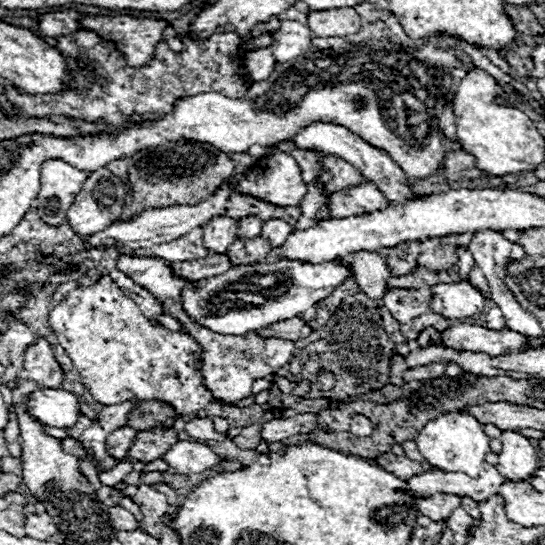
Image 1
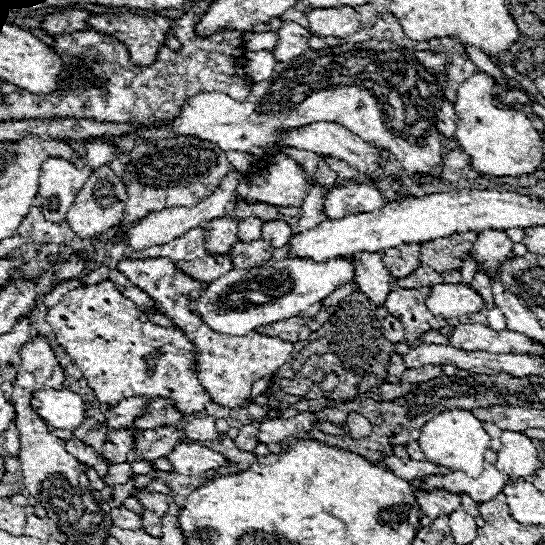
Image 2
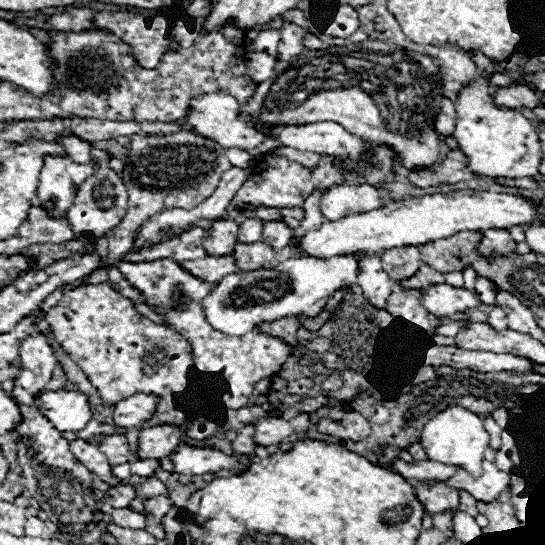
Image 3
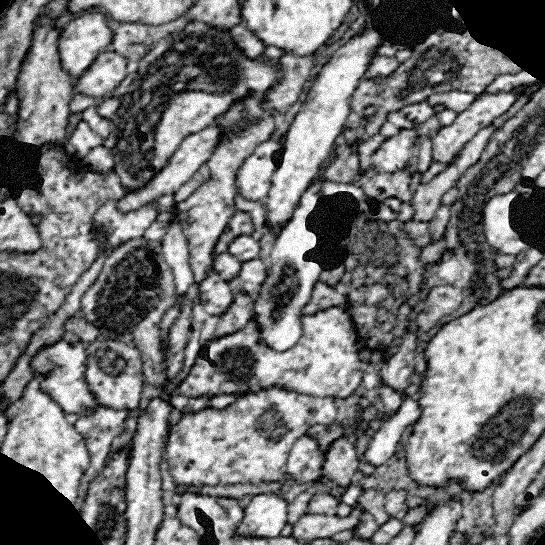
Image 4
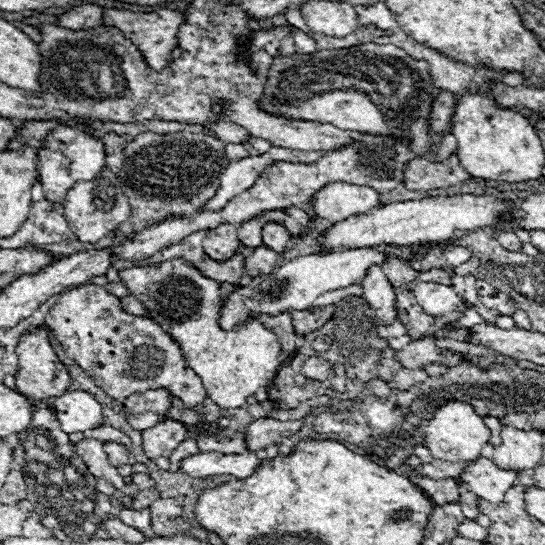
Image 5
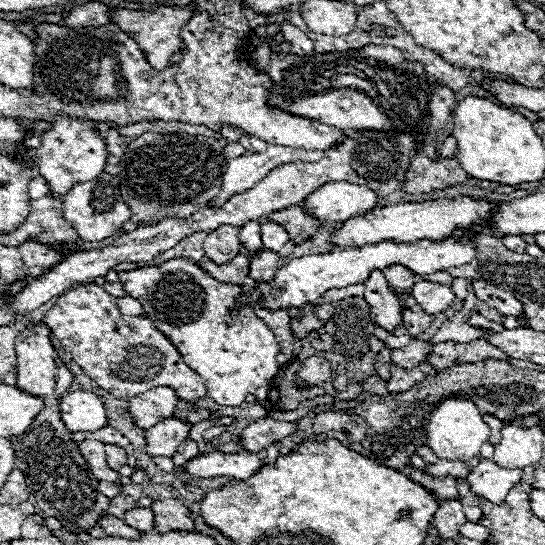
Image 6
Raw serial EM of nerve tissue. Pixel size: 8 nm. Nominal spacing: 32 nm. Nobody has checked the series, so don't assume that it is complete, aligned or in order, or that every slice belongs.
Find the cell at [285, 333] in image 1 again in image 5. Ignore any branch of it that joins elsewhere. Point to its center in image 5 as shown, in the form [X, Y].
[282, 326]

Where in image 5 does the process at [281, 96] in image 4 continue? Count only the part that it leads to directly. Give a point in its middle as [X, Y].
[421, 175]

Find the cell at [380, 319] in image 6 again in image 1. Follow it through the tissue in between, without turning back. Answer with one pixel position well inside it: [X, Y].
[370, 269]

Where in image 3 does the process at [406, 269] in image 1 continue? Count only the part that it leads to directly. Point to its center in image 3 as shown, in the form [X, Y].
[402, 264]

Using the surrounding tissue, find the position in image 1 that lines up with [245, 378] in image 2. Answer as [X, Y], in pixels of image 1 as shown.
[245, 378]

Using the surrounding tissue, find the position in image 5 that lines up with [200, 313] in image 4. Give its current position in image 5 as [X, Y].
[197, 238]

